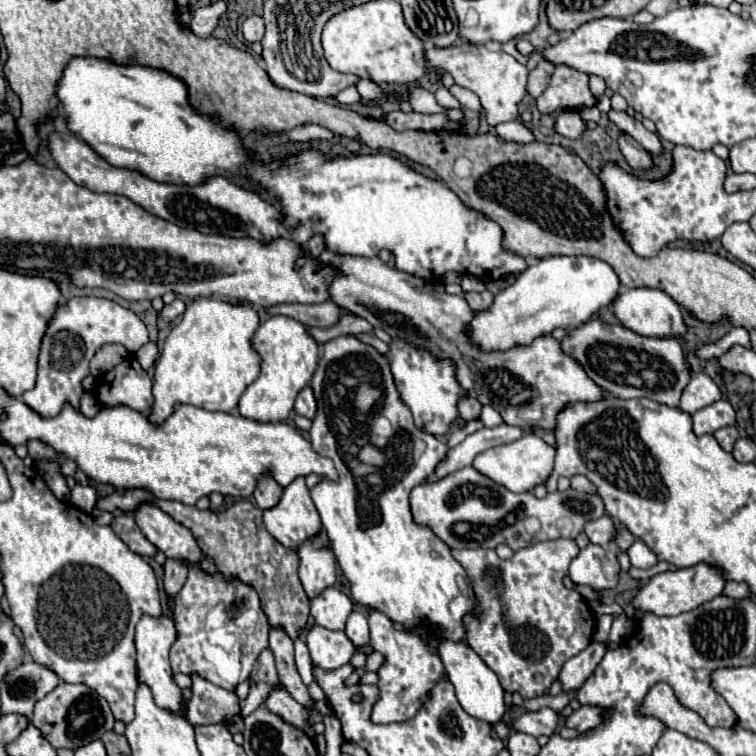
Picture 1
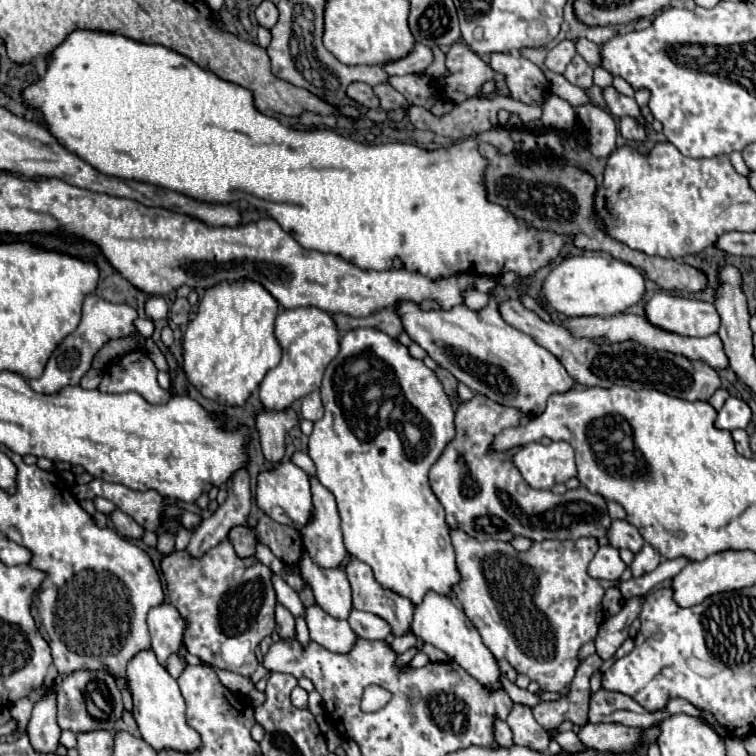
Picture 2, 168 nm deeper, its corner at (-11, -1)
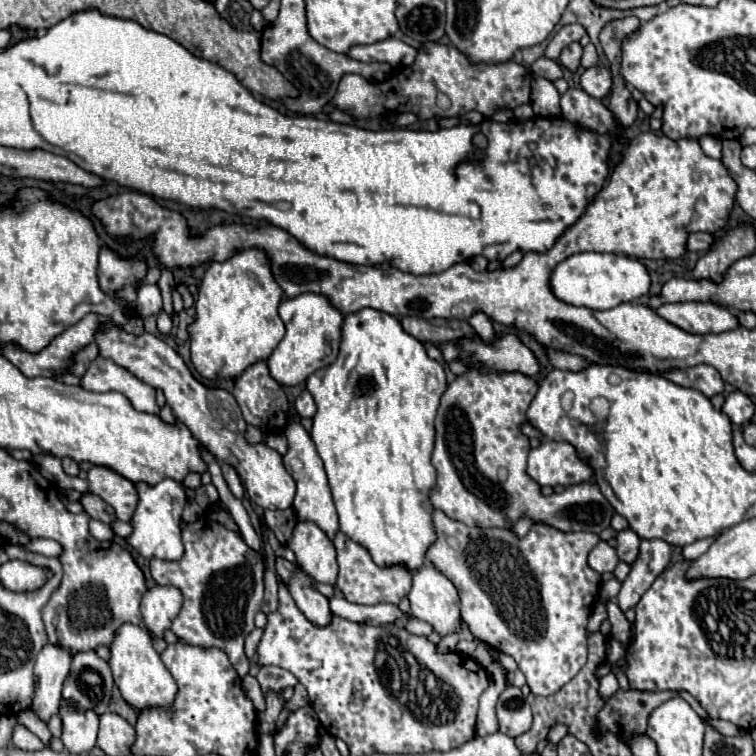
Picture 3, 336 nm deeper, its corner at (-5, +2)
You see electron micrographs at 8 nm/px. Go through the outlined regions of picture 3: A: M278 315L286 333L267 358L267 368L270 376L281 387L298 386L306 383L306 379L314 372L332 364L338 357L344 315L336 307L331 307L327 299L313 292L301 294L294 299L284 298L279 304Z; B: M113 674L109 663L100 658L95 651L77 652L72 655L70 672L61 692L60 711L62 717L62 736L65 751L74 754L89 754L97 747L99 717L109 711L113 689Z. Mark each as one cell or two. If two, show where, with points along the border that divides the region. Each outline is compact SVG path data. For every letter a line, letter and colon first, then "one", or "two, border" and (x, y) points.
A: one
B: two, border (62, 702), (70, 705), (77, 711), (91, 710), (99, 716)

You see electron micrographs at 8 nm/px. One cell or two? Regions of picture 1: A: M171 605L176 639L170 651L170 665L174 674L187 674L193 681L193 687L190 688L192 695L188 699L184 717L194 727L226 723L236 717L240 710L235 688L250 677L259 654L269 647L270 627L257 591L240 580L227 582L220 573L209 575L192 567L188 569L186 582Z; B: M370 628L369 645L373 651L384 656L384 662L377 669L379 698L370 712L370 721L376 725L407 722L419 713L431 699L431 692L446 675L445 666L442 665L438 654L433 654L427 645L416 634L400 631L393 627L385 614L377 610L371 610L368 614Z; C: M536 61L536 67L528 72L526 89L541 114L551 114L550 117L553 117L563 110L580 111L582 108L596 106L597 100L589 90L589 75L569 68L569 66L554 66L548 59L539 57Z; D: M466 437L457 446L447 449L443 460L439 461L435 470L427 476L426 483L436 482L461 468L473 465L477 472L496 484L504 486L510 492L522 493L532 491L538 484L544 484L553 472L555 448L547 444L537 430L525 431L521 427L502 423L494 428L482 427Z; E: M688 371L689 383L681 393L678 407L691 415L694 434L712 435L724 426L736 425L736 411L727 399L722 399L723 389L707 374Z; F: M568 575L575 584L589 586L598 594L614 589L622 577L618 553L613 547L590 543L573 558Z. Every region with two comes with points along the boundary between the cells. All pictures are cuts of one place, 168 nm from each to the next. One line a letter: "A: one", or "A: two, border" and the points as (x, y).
A: two, border (189, 676), (191, 674), (199, 675), (234, 693)
B: one
C: two, border (554, 66), (546, 87), (533, 100)
D: two, border (525, 431), (513, 441), (500, 443), (481, 451), (472, 460), (472, 464)
E: two, border (721, 399), (719, 398), (700, 407), (691, 415)
F: one

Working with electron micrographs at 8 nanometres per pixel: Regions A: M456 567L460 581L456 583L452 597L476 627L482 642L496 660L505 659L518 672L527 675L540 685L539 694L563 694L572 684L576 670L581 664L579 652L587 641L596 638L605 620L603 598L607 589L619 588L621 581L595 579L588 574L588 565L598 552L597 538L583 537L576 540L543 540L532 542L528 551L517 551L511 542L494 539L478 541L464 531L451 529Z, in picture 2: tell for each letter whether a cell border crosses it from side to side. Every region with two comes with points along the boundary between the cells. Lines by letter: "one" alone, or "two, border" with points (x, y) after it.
A: one

